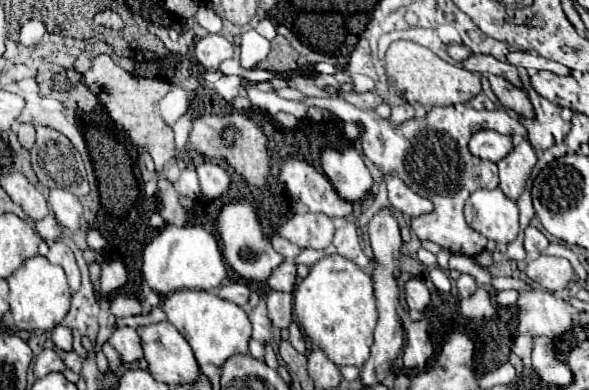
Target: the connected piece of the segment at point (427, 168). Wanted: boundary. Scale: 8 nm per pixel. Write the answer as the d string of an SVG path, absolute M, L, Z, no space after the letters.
M303 98L305 106L319 106L329 110L343 122L361 124L361 146L365 156L383 172L397 174L403 178L417 194L433 200L435 210L411 220L413 232L421 240L431 240L451 254L477 256L485 250L487 238L473 230L463 216L465 200L479 188L495 188L499 184L497 164L489 160L479 160L467 150L469 138L477 130L495 130L500 134L515 136L527 132L519 118L509 116L505 110L475 110L467 104L431 108L425 118L409 120L401 126L375 114L375 110L359 110L341 98Z

